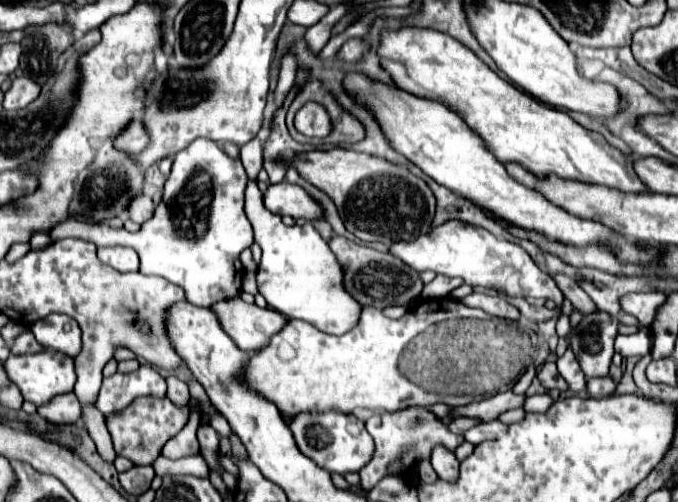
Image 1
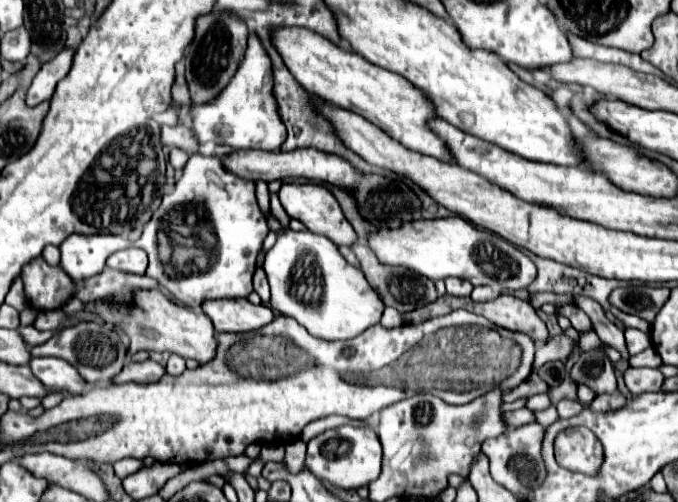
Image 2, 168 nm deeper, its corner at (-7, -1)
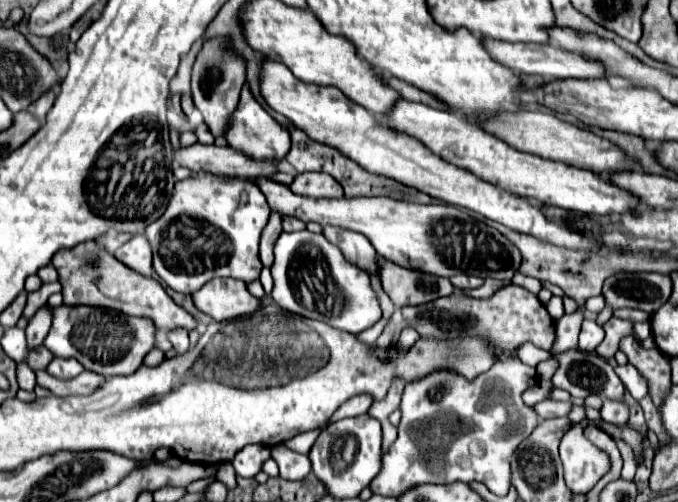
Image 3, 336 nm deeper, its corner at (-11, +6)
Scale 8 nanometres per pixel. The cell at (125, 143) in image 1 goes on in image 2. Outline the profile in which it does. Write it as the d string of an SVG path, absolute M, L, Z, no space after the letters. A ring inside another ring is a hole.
M176 125L176 127L162 127L162 145L168 147L178 147L184 149L188 153L196 153L198 151L198 143L192 135L192 131L184 125Z

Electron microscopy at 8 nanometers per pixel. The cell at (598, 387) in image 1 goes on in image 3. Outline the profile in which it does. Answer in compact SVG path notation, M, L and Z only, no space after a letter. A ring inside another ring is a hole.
M606 400L600 414L602 414L602 420L608 424L626 424L628 422L628 406L622 400Z

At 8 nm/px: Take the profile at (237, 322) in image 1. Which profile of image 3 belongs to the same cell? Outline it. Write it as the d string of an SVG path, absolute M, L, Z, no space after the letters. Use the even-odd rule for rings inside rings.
M232 278L208 280L208 284L204 284L198 292L192 292L192 300L200 312L212 316L216 322L248 316L260 308L246 284Z

